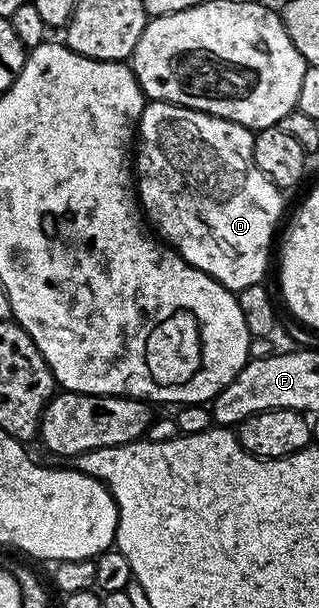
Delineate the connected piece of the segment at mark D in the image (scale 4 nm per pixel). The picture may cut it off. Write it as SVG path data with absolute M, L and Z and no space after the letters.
M150 101L139 123L139 146L141 142L145 162L138 161L135 170L139 175L137 193L144 217L183 260L234 292L266 281L269 245L281 218L283 191L259 172L253 155L253 136L254 131L246 126L170 102Z

